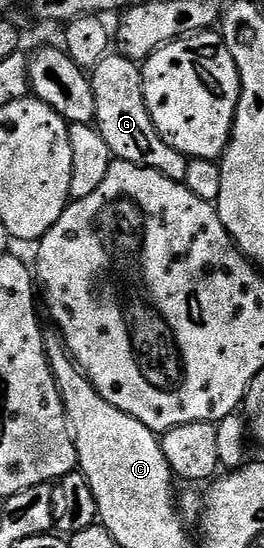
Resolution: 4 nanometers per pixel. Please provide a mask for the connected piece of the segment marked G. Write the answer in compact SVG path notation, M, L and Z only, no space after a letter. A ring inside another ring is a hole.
M109 53L94 67L89 78L93 85L93 97L97 101L94 126L99 128L101 137L109 141L112 156L138 167L148 167L181 183L189 160L169 146L161 133L157 133L157 125L153 125L153 117L149 117L149 109L145 105L140 64L122 53Z

